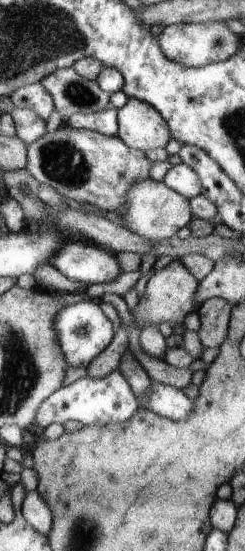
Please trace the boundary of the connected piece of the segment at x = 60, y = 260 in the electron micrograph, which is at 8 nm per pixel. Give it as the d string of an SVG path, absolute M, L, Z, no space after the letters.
M74 240L68 243L63 249L49 260L57 271L60 271L66 278L73 281L90 282L92 284L113 281L121 272L116 255L108 254L104 248L84 244Z

